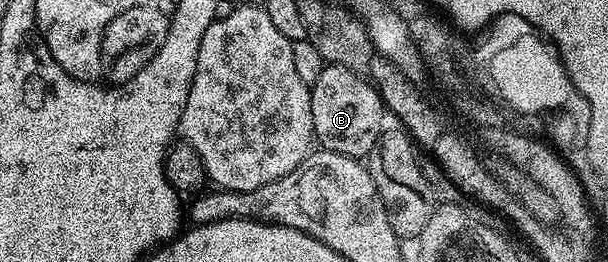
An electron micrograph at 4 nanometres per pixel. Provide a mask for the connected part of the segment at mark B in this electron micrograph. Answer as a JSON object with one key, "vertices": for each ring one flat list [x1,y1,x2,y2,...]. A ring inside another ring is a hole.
{"vertices":[[324,65,317,84,311,86,311,111,318,145,324,150,332,150,350,158,366,159,371,149,378,144,379,136,385,129,385,123,383,123,385,107,382,96,364,75,355,74,347,67]]}

